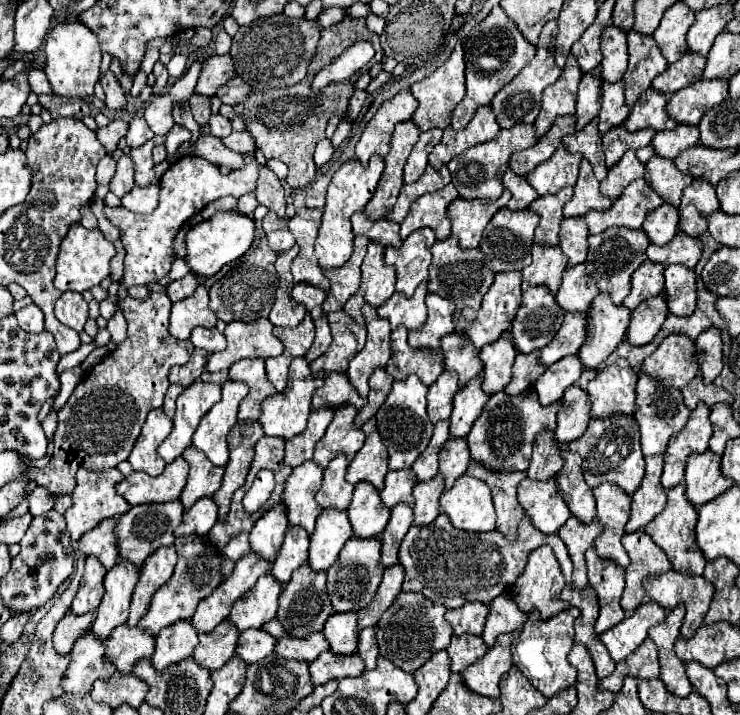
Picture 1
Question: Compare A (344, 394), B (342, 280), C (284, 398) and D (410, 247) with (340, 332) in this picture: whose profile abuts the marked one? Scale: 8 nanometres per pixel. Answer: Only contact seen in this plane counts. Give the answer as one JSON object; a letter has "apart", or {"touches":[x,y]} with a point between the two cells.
{"A":{"touches":[336,371]},"B":{"touches":[334,311]},"C":{"touches":[311,370]},"D":"apart"}

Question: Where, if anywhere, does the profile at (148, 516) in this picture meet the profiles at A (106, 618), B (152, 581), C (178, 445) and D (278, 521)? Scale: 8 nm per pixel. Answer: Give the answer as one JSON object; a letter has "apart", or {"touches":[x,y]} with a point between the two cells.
{"A":{"touches":[130,562]},"B":{"touches":[154,551]},"C":"apart","D":"apart"}

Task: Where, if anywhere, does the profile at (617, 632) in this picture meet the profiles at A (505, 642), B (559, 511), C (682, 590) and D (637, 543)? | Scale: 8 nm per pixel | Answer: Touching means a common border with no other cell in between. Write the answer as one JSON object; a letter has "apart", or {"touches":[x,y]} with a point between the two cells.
{"A":"apart","B":"apart","C":{"touches":[657,603]},"D":{"touches":[636,607]}}

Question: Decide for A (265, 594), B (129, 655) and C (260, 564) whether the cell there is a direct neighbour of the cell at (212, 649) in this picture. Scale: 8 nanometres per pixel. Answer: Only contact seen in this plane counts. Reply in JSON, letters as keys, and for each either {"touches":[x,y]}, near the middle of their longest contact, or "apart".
{"A":{"touches":[234,624]},"B":"apart","C":{"touches":[214,627]}}

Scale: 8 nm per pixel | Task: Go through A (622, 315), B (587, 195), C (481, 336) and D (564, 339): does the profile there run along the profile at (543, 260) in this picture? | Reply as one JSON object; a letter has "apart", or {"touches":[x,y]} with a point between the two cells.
{"A":"apart","B":"apart","C":{"touches":[521,281]},"D":"apart"}

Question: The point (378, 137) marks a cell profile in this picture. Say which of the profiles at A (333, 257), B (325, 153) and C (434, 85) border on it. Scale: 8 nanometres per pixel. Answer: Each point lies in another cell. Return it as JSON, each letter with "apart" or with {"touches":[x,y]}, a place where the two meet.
{"A":{"touches":[369,158]},"B":"apart","C":{"touches":[415,99]}}

